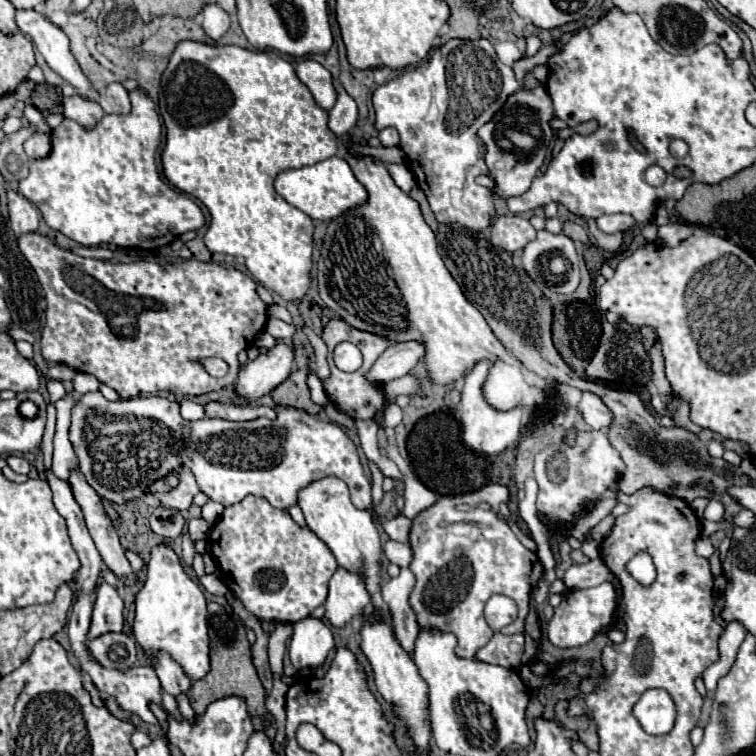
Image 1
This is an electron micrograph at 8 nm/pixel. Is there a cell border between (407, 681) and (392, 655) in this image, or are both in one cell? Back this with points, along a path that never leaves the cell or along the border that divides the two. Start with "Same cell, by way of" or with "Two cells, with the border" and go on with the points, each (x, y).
Same cell, by way of (398, 681)

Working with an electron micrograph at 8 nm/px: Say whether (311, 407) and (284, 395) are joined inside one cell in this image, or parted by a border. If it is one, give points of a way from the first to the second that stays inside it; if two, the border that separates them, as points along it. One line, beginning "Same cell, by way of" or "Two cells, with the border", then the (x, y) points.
Same cell, by way of (303, 395)

